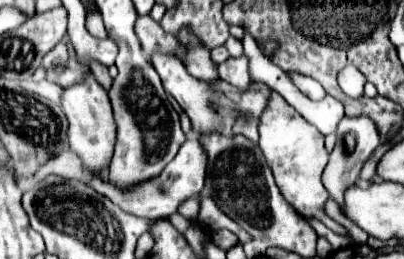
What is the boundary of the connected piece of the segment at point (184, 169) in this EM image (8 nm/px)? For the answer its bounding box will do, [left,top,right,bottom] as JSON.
[90,137,206,219]

